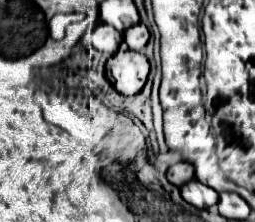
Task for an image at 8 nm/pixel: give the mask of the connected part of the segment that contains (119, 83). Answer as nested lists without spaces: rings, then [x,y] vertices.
[[[117,52],[109,58],[107,70],[113,76],[113,86],[123,96],[141,92],[149,74],[149,62],[139,52]]]

